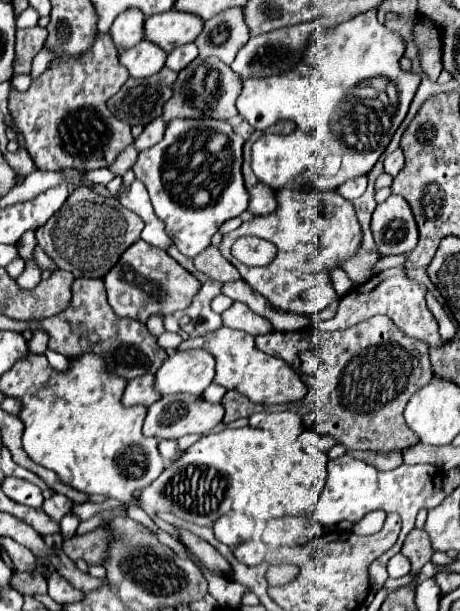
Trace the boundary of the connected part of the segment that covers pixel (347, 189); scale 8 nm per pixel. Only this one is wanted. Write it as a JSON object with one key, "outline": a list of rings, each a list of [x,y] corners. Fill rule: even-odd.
{"outline":[[[357,177],[357,179],[351,179],[351,181],[343,183],[337,189],[337,193],[341,197],[345,197],[347,201],[355,201],[357,197],[361,197],[365,193],[365,189],[367,189],[367,177]]]}

